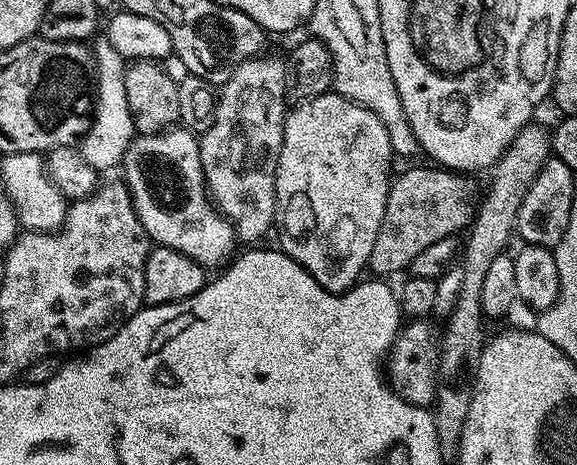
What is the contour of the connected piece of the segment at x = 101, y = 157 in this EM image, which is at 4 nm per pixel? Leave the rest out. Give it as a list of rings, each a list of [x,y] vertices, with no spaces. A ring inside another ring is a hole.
[[[107,44],[95,47],[96,55],[96,112],[92,116],[90,128],[84,133],[78,149],[86,156],[86,164],[90,164],[97,172],[112,170],[124,161],[124,153],[137,133],[136,125],[130,112],[130,104],[126,104],[126,80],[124,68],[126,59]]]

